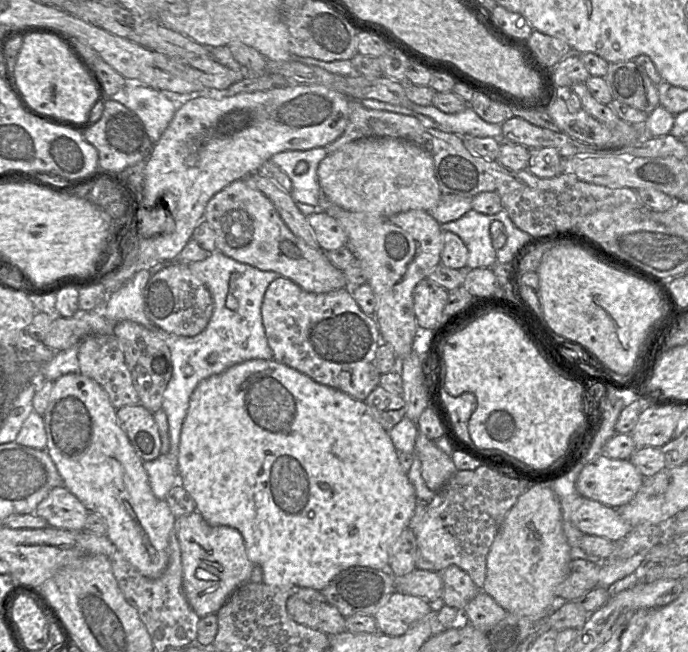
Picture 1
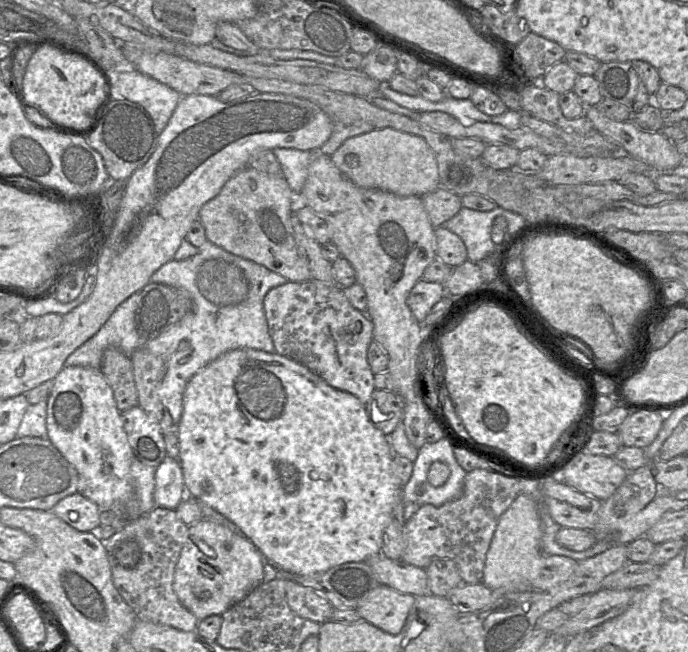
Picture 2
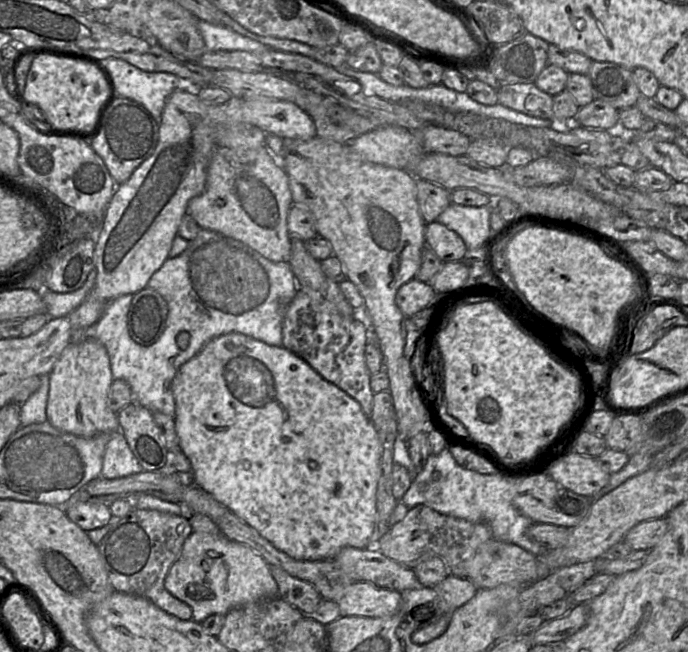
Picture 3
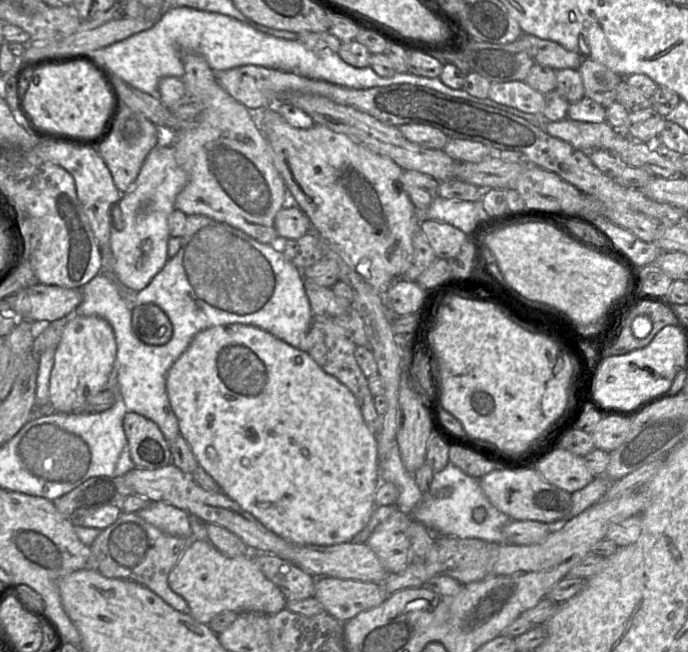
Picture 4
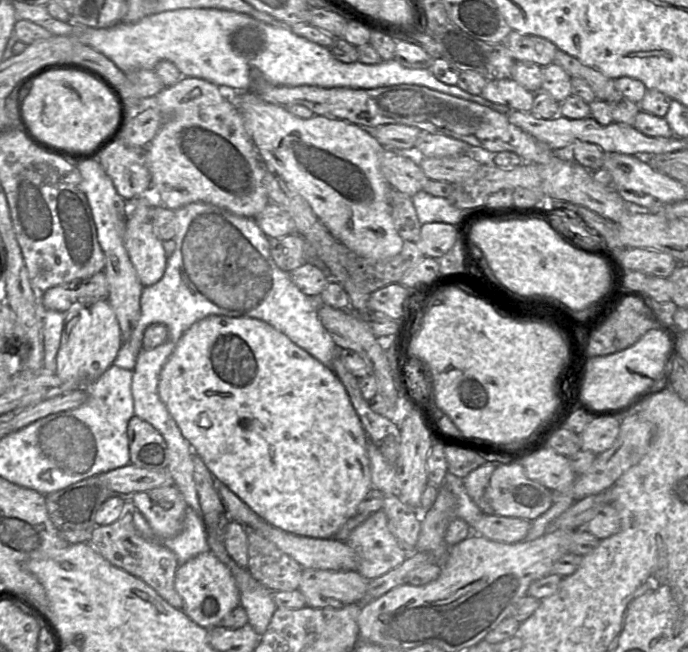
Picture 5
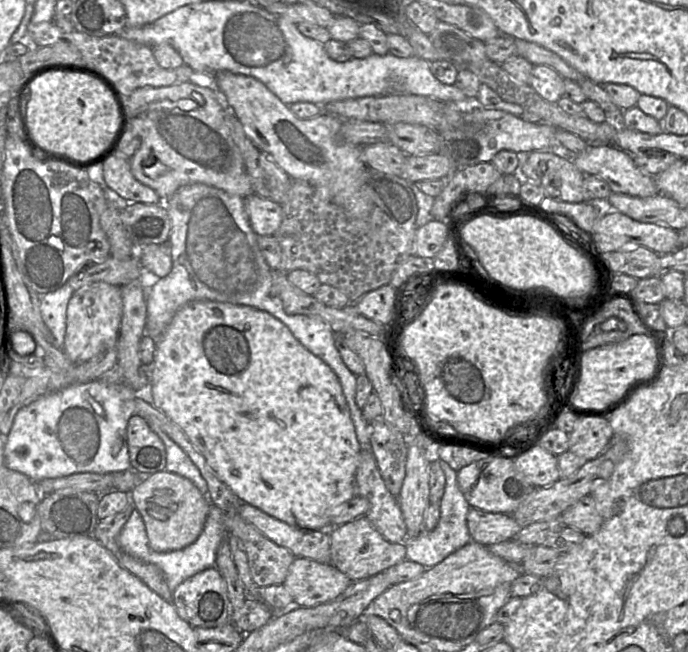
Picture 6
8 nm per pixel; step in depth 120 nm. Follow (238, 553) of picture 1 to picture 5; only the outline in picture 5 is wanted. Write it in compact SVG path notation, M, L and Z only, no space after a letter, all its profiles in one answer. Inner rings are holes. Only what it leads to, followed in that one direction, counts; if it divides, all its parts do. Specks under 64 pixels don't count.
M211 551L201 553L180 565L175 573L174 587L183 600L182 610L197 625L210 629L240 605L240 592L229 568Z

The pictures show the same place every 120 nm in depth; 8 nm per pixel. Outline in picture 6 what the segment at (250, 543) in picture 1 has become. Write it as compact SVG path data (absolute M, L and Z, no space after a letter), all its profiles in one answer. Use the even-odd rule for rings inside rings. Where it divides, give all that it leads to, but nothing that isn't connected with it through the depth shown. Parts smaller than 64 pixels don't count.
M208 300L194 301L182 306L157 342L149 376L149 400L181 428L195 449L205 457L218 478L243 502L292 526L311 530L329 530L334 509L358 495L355 476L362 448L340 381L329 365L306 349L285 324L268 312L250 306Z

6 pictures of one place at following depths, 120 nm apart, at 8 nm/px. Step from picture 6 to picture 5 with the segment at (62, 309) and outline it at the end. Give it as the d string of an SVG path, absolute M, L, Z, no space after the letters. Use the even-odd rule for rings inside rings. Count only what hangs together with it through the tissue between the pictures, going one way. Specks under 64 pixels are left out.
M56 310L45 311L43 329L44 359L43 368L47 373L55 374L56 356L60 346L65 313Z

